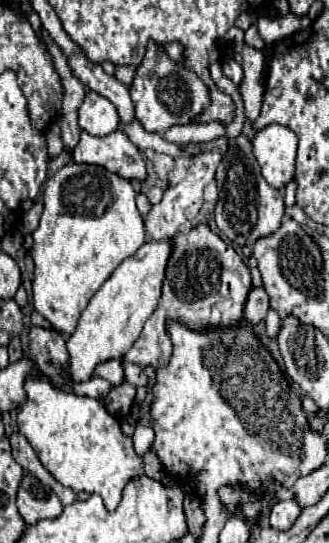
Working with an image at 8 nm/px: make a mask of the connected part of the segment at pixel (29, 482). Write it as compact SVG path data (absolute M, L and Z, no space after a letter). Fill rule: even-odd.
M26 474L20 482L16 506L26 526L32 526L34 522L40 522L44 518L58 518L58 514L62 514L64 508L58 496L52 492L52 488L44 486L32 474Z

